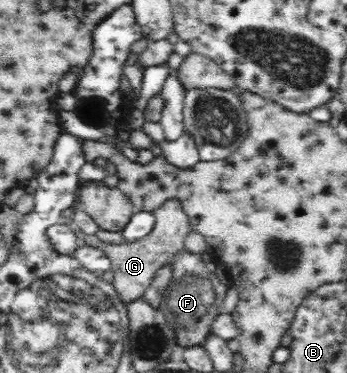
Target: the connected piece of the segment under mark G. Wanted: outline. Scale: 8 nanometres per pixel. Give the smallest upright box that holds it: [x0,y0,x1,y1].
[99,199,193,303]

